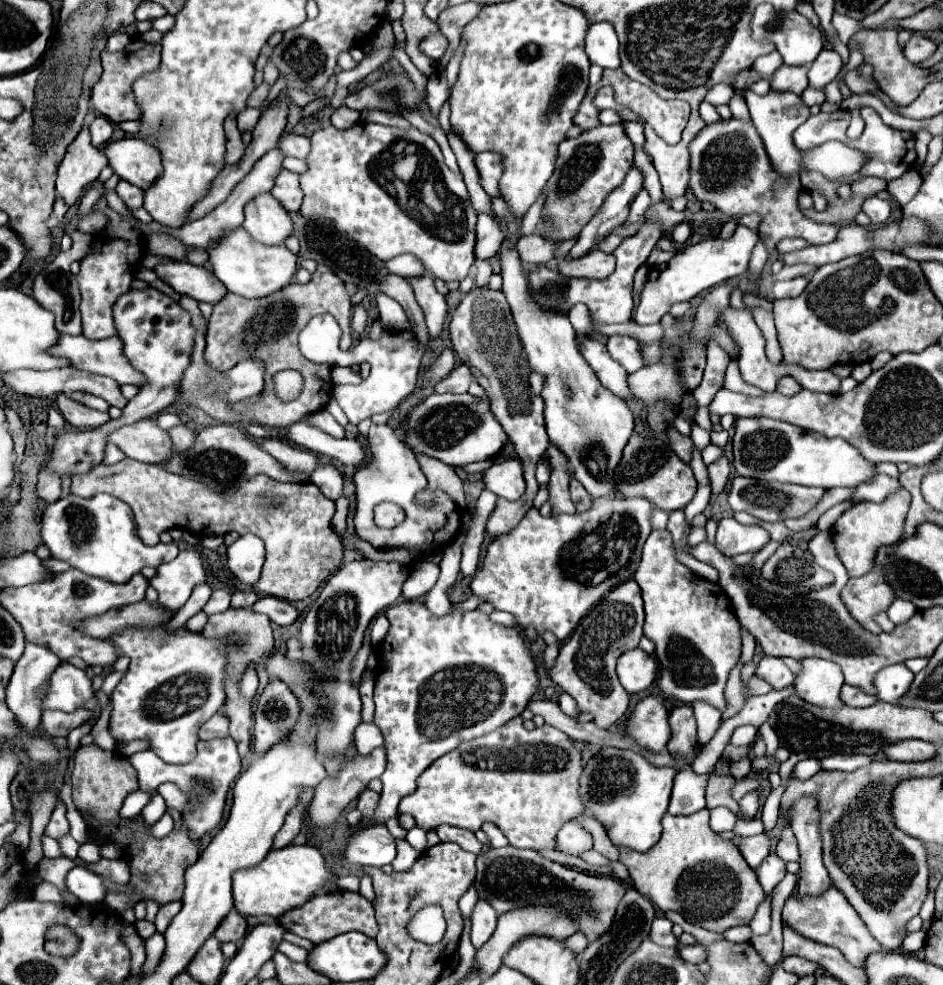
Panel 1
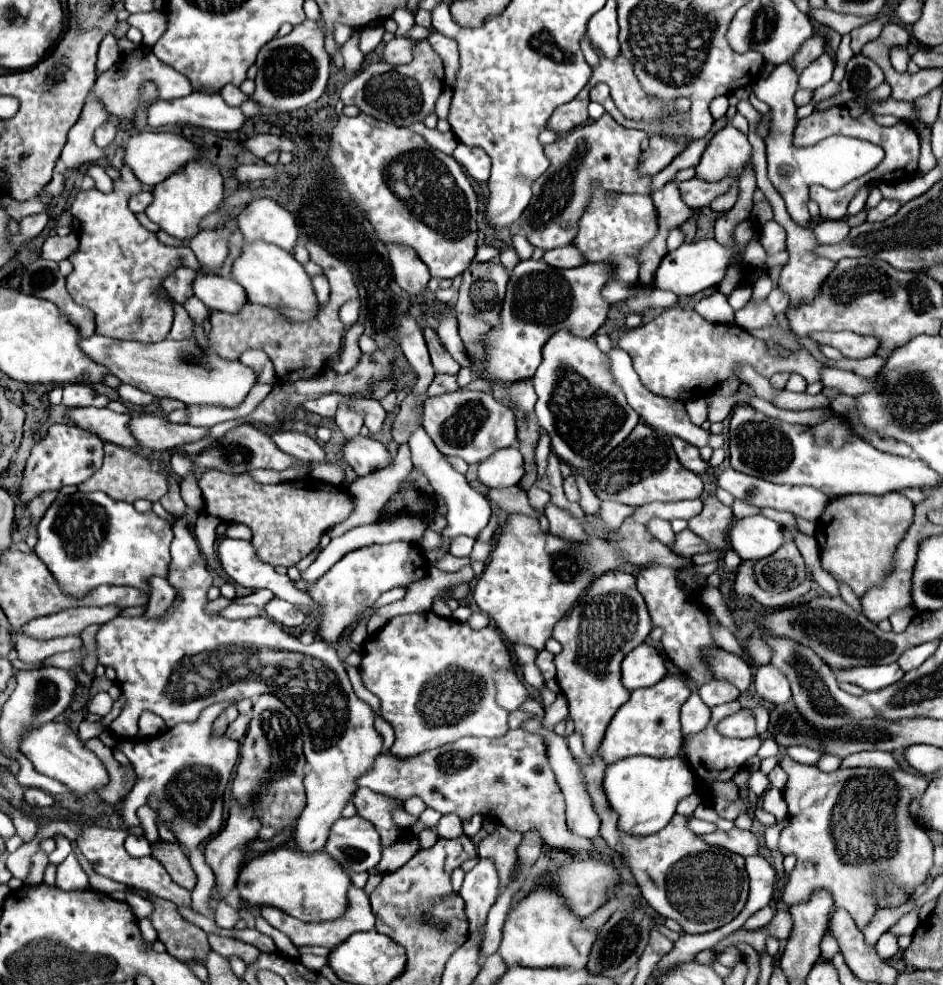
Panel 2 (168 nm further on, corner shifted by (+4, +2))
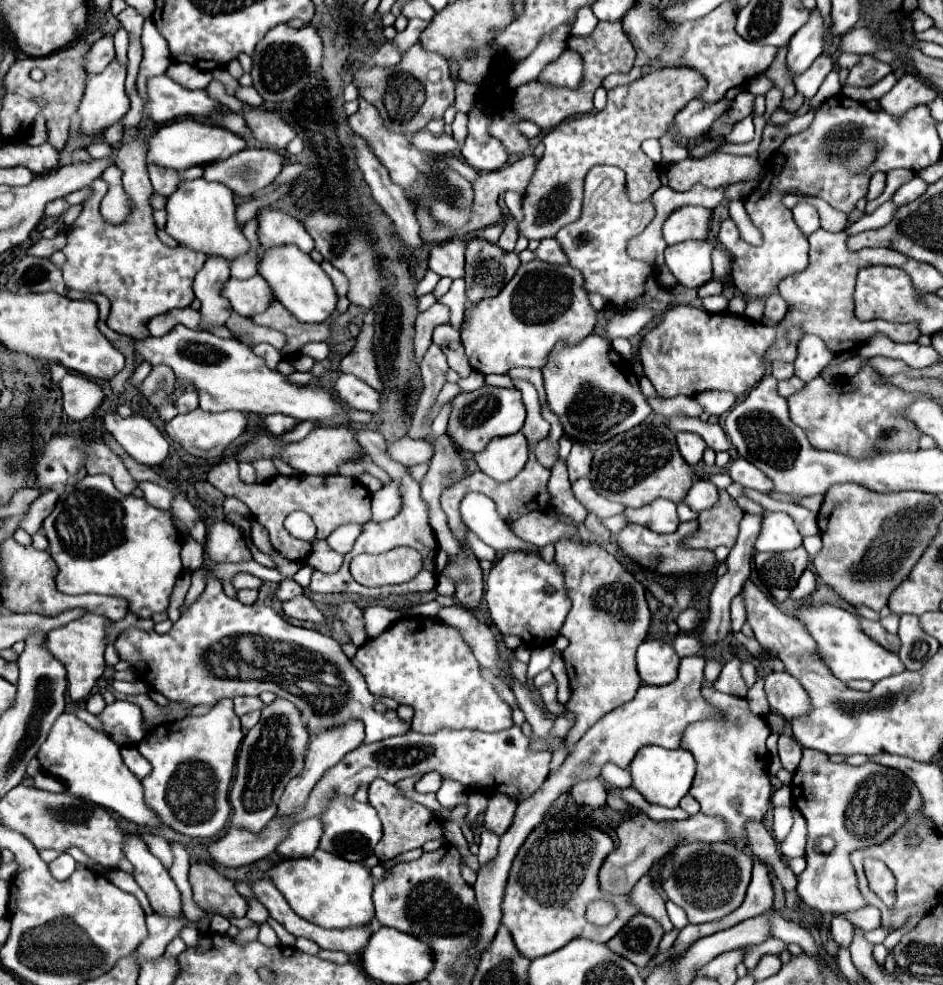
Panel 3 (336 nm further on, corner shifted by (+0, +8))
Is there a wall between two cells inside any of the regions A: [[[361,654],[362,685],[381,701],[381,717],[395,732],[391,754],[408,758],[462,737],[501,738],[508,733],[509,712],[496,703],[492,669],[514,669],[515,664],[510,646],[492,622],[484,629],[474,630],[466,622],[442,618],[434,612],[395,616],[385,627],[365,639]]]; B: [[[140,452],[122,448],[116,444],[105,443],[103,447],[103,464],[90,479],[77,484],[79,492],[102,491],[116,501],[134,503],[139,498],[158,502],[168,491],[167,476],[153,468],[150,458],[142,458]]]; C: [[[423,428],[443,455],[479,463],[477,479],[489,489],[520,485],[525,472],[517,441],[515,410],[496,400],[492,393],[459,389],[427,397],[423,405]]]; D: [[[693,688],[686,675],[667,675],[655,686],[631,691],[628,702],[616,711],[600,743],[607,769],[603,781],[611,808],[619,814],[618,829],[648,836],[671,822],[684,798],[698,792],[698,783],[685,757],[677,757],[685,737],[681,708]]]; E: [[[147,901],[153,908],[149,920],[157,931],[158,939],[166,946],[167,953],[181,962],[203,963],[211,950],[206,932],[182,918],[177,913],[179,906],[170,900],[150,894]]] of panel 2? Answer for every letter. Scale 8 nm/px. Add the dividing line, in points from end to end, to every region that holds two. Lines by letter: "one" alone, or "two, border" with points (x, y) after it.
A: one
B: one
C: two, border (517, 446), (510, 445), (496, 449), (478, 462)
D: two, border (676, 757), (654, 757), (652, 755), (639, 754), (623, 757), (607, 765)
E: one

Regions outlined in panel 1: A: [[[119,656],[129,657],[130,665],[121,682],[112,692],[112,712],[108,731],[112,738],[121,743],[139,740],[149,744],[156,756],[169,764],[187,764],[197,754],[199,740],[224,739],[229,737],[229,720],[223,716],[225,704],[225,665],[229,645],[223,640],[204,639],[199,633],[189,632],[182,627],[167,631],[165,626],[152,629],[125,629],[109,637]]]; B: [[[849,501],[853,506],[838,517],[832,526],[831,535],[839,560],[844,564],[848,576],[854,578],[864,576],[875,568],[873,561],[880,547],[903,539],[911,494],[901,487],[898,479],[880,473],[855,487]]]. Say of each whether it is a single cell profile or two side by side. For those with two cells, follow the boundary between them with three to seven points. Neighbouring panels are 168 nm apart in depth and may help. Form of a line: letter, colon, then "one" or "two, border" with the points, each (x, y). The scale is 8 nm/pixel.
A: two, border (221, 711), (219, 710), (214, 713), (199, 726), (197, 733), (199, 739)
B: two, border (900, 486), (882, 501), (862, 500), (853, 503)

